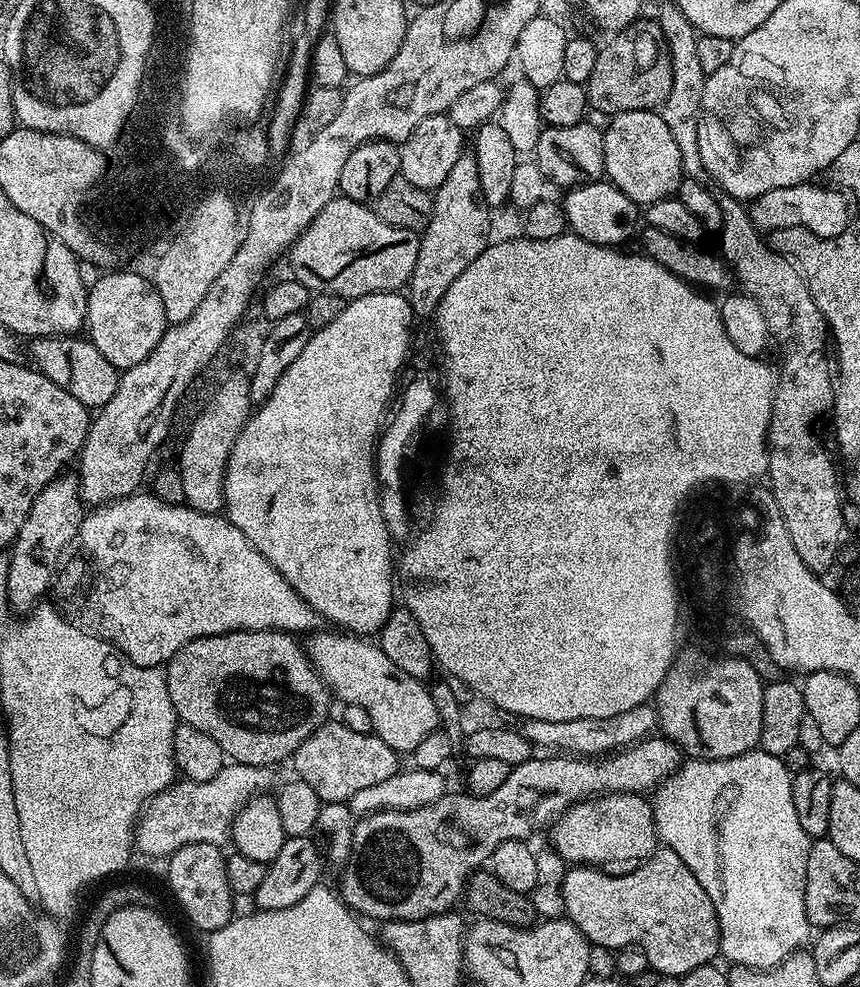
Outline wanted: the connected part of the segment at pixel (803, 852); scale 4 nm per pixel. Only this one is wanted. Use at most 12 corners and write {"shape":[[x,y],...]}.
{"shape":[[753,750],[685,759],[651,793],[720,956],[809,943],[793,773]]}

